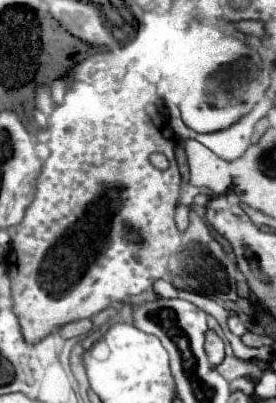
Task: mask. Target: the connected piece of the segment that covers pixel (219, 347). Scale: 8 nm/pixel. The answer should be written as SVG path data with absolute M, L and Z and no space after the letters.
M206 331L204 351L206 351L210 367L218 367L224 361L224 357L226 357L226 353L224 353L224 341L214 331Z

